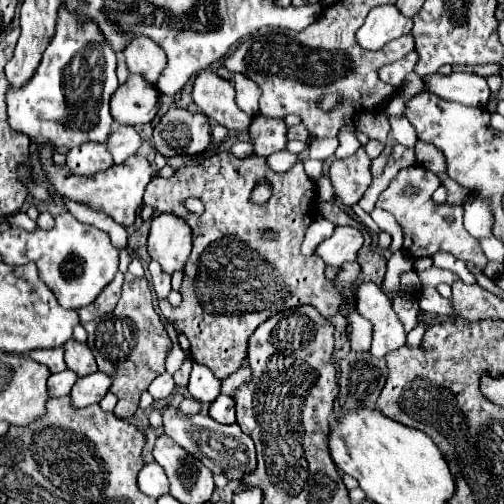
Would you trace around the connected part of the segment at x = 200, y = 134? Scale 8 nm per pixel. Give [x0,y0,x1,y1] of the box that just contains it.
[153,107,211,157]

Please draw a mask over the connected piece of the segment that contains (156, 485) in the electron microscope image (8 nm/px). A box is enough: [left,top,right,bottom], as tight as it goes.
[139,463,169,499]

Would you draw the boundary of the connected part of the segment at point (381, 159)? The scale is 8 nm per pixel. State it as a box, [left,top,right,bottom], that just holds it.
[371,143,394,177]

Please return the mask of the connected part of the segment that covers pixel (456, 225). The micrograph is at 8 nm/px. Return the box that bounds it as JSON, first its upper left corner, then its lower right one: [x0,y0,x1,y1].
[377,165,487,269]

